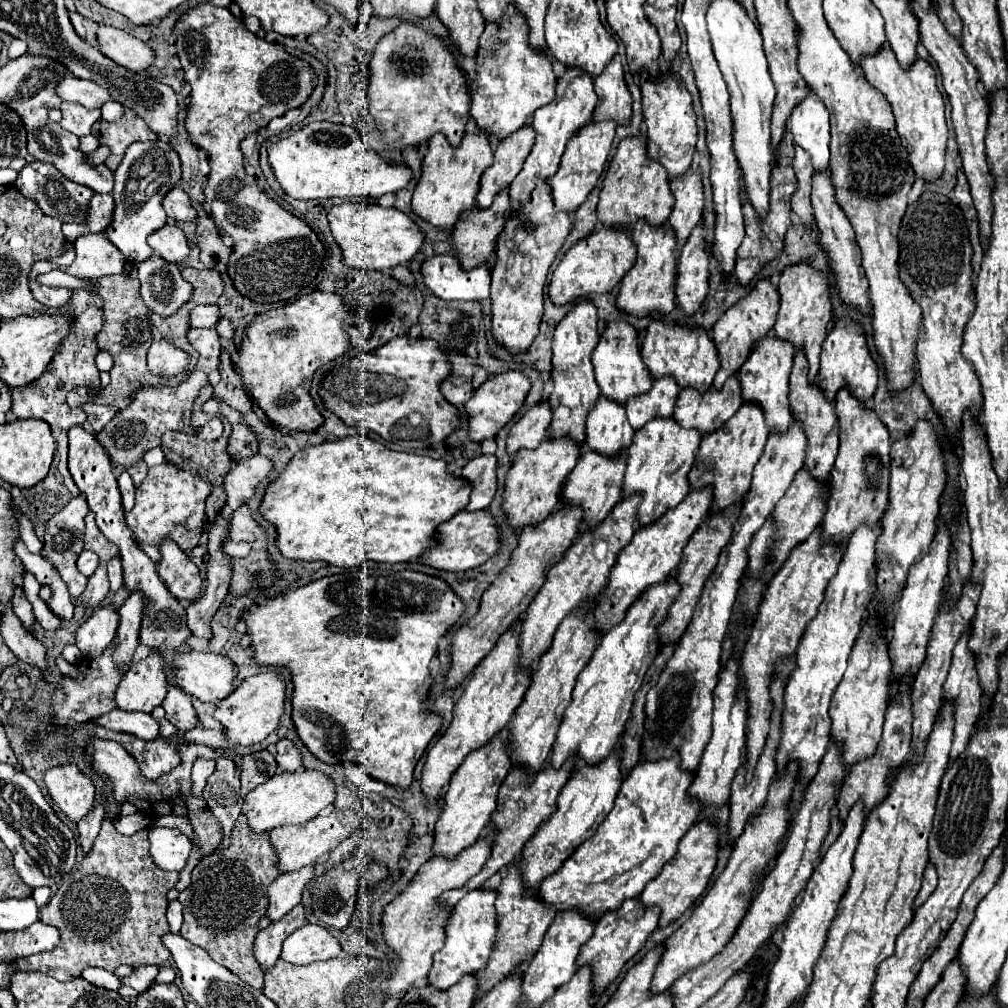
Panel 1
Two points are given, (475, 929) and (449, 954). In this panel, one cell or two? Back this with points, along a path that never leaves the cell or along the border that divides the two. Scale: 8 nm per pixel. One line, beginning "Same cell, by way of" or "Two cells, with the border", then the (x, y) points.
Same cell, by way of (461, 938)

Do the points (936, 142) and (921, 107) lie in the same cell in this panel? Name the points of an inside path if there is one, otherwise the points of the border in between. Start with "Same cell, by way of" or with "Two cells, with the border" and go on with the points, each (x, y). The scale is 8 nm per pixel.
Same cell, by way of (924, 125)

